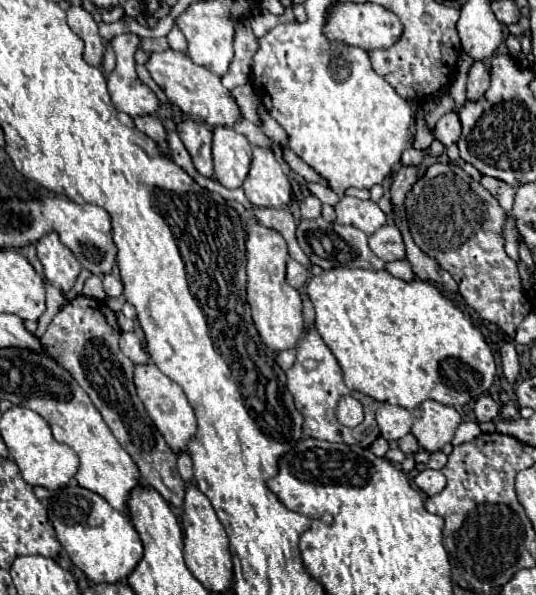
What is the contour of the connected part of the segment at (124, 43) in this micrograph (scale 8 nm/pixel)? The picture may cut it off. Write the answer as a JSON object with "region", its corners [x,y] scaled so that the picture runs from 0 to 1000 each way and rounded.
{"region":[[[224,59],[213,62],[205,76],[216,89],[216,113],[201,126],[201,153],[213,180],[243,197],[287,190],[299,180],[299,170],[280,146],[257,133],[250,116],[250,86],[261,76],[261,66],[254,59]]]}

